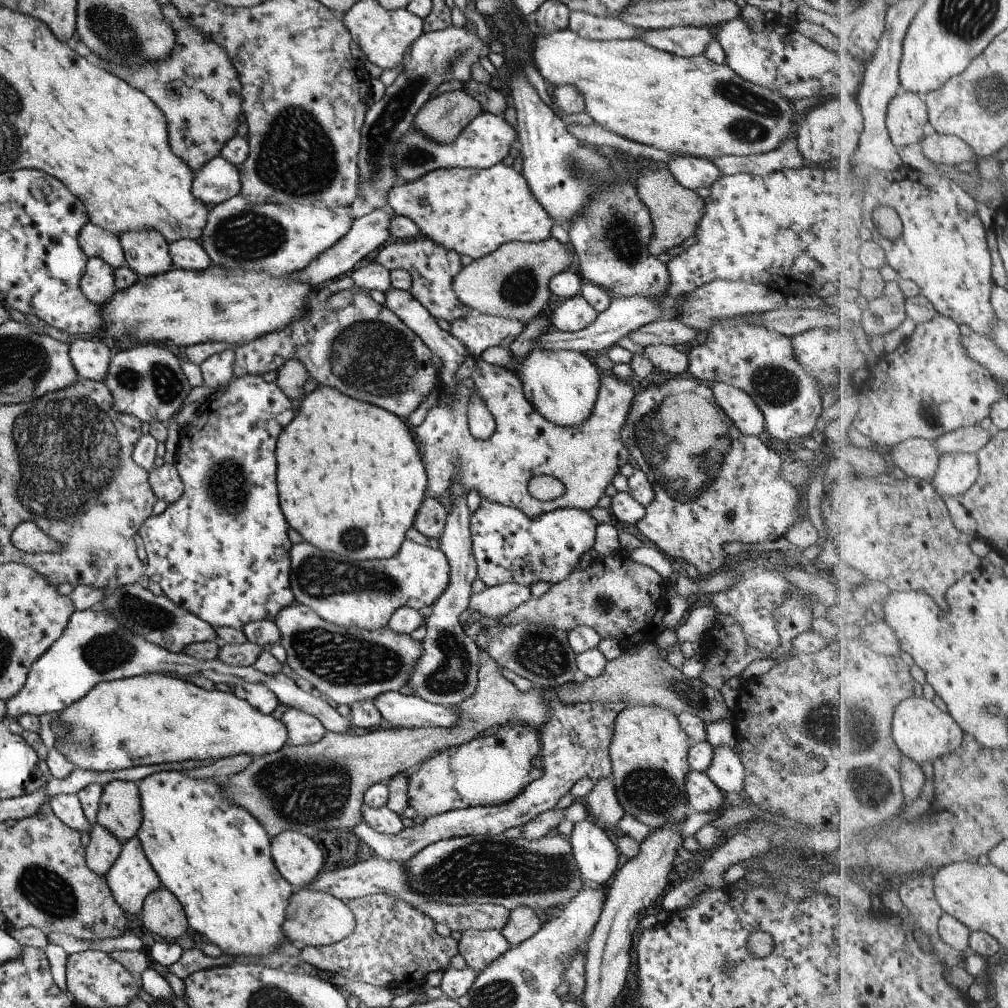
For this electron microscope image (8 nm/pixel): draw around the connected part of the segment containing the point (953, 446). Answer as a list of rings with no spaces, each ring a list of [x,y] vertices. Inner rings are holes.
[[[979,424],[947,433],[937,440],[937,444],[941,455],[961,451],[978,454],[993,436],[994,433],[985,429],[983,424]]]

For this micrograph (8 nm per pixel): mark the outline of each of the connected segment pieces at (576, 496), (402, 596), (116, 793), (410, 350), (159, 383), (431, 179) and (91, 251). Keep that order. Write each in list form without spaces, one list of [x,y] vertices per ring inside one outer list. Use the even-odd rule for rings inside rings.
[[[467,356],[459,365],[455,376],[458,386],[452,393],[452,402],[438,402],[436,407],[426,411],[423,422],[412,428],[412,432],[423,458],[426,472],[426,494],[435,498],[448,493],[448,486],[457,481],[465,492],[477,490],[481,499],[489,502],[501,503],[521,510],[525,516],[536,517],[541,513],[571,507],[587,511],[604,494],[603,489],[609,486],[613,477],[618,473],[619,466],[627,463],[630,456],[620,441],[620,428],[625,422],[634,388],[627,381],[618,379],[614,374],[601,373],[596,399],[589,416],[577,426],[559,426],[543,418],[525,400],[522,384],[517,375],[509,369],[487,364],[480,356]],[[465,380],[472,385],[472,390],[483,401],[494,420],[493,434],[487,440],[474,439],[467,424],[467,404],[472,393]],[[549,475],[563,483],[564,493],[550,501],[540,501],[527,492],[529,479],[534,476]]]
[[[404,540],[398,553],[384,560],[354,561],[331,551],[322,551],[302,541],[291,544],[289,588],[297,603],[308,606],[320,619],[340,627],[355,627],[368,631],[387,626],[390,616],[402,606],[419,610],[431,606],[434,600],[445,590],[449,578],[449,565],[441,550]]]
[[[112,780],[102,785],[96,823],[106,828],[121,844],[134,837],[141,822],[138,788],[133,781]]]
[[[350,276],[337,277],[330,280],[329,284],[319,286],[317,292],[308,298],[304,304],[304,313],[281,330],[262,334],[251,342],[234,346],[233,376],[244,377],[247,375],[261,376],[265,372],[277,370],[283,361],[296,358],[306,368],[308,376],[314,378],[319,385],[330,386],[351,398],[363,401],[390,413],[395,414],[403,421],[425,397],[433,390],[438,369],[431,363],[431,352],[423,341],[411,332],[404,322],[398,319],[384,304],[380,305],[369,297],[368,292],[356,288]],[[353,289],[352,303],[341,310],[328,307],[326,298],[334,292]]]
[[[147,342],[111,355],[102,383],[111,393],[112,407],[138,418],[139,422],[166,423],[167,418],[179,411],[191,388],[177,359],[165,347]]]
[[[502,163],[483,170],[435,169],[415,180],[397,182],[386,193],[386,201],[391,212],[413,221],[421,236],[473,261],[509,241],[544,241],[553,226],[553,219],[533,198],[521,173]]]
[[[89,222],[79,230],[77,242],[86,257],[97,256],[112,269],[116,269],[125,262],[118,236]]]

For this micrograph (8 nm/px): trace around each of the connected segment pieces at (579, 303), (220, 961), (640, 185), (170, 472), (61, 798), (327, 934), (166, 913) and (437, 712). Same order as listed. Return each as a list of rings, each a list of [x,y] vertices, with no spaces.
[[[579,294],[550,306],[546,314],[551,328],[574,333],[588,327],[598,312]]]
[[[190,947],[183,949],[181,956],[173,964],[170,964],[167,969],[173,976],[183,980],[192,972],[219,965],[229,965],[230,962],[237,962],[237,958],[223,953],[219,958],[212,959],[204,952],[201,952],[198,947]]]
[[[643,166],[635,178],[636,193],[641,202],[648,208],[650,219],[652,220],[653,229],[653,251],[673,252],[683,240],[693,236],[694,230],[697,228],[699,221],[704,213],[704,202],[695,191],[682,187],[674,178],[669,170],[661,168],[659,170]]]
[[[163,463],[148,474],[148,483],[156,498],[169,504],[183,494],[183,485],[174,463]]]
[[[56,794],[48,798],[53,814],[69,828],[80,832],[92,827],[84,817],[76,794]]]
[[[303,887],[294,890],[290,896],[281,930],[284,938],[295,945],[316,947],[339,942],[352,932],[354,926],[353,913],[342,900]]]
[[[163,886],[149,892],[139,913],[143,928],[163,940],[173,941],[189,930],[181,903]]]
[[[385,691],[371,700],[384,725],[395,728],[450,727],[457,722],[454,708],[431,704],[415,695]]]

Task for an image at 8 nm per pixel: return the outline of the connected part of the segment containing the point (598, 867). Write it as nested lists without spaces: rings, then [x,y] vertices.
[[[587,818],[574,823],[568,841],[583,880],[596,884],[611,879],[619,866],[618,850],[607,837],[605,829]]]

